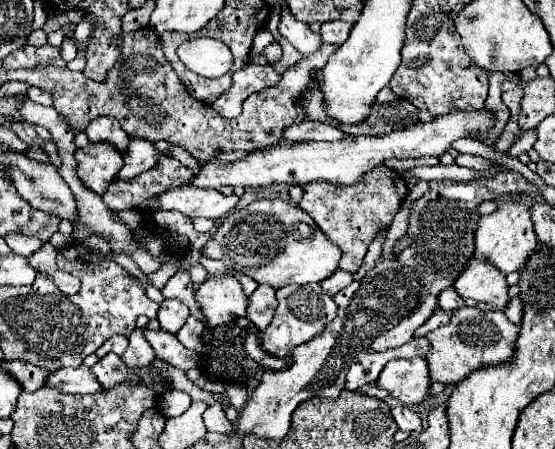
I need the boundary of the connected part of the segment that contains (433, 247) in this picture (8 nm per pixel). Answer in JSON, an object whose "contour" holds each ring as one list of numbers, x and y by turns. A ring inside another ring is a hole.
{"contour":[[497,175,493,179,477,179,477,181,469,181,469,183,429,183,429,191,415,201,415,205,411,207,411,217,409,217,409,235,415,239,411,243,411,247,403,249,397,257,401,263,409,265,415,275,419,275,419,279,423,279,427,291,423,291,423,303,419,303,419,307,407,317,403,319,397,327,385,331,383,335,379,335,367,349,369,351,387,351,387,349,395,349,401,347,403,343,413,339,413,331,423,325,435,311,437,307,437,295,451,287,453,281,457,279,457,275,461,273,463,265,467,263,467,259,473,255,473,231,475,231,475,223,479,219,479,203,487,201,487,199,499,199,505,193,515,195,515,193,527,193,531,191,529,183,523,179,523,175,519,175,519,183,517,179,509,177,509,175]]}

